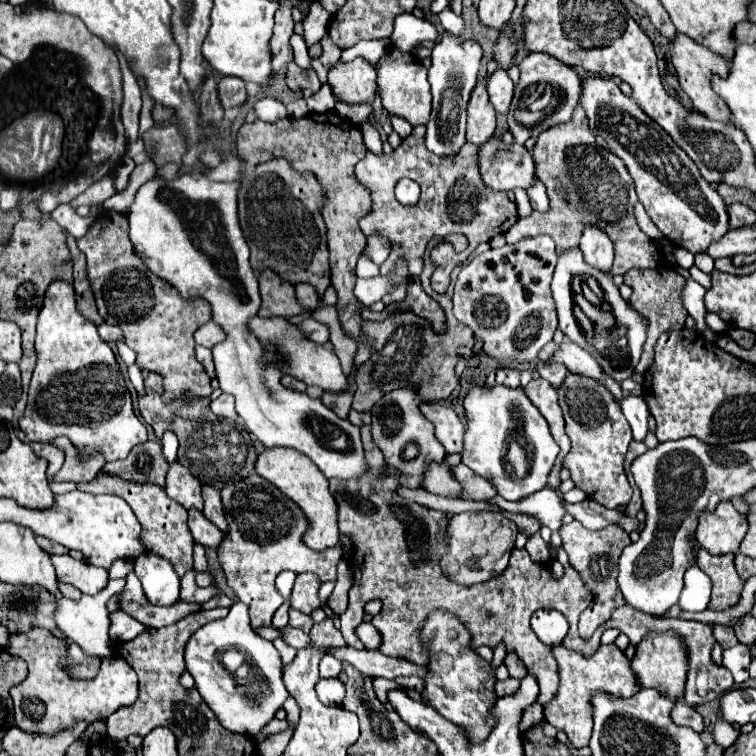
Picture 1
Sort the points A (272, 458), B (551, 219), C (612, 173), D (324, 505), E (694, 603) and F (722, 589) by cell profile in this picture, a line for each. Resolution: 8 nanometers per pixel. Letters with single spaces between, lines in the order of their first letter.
A D
B C
E
F

